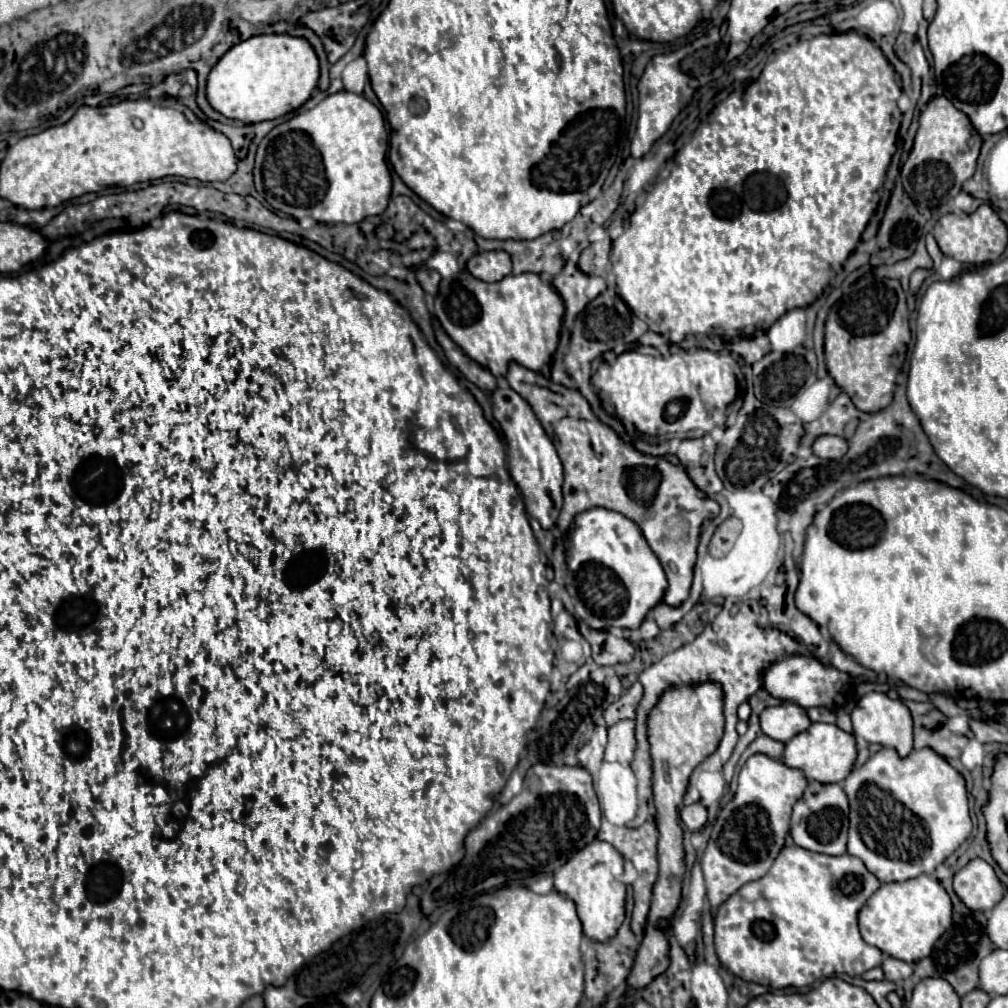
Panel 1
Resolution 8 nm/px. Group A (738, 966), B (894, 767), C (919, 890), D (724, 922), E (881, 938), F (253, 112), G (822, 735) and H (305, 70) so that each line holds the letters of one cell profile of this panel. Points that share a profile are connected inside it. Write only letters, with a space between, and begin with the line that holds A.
A D
B
C E
F H
G

